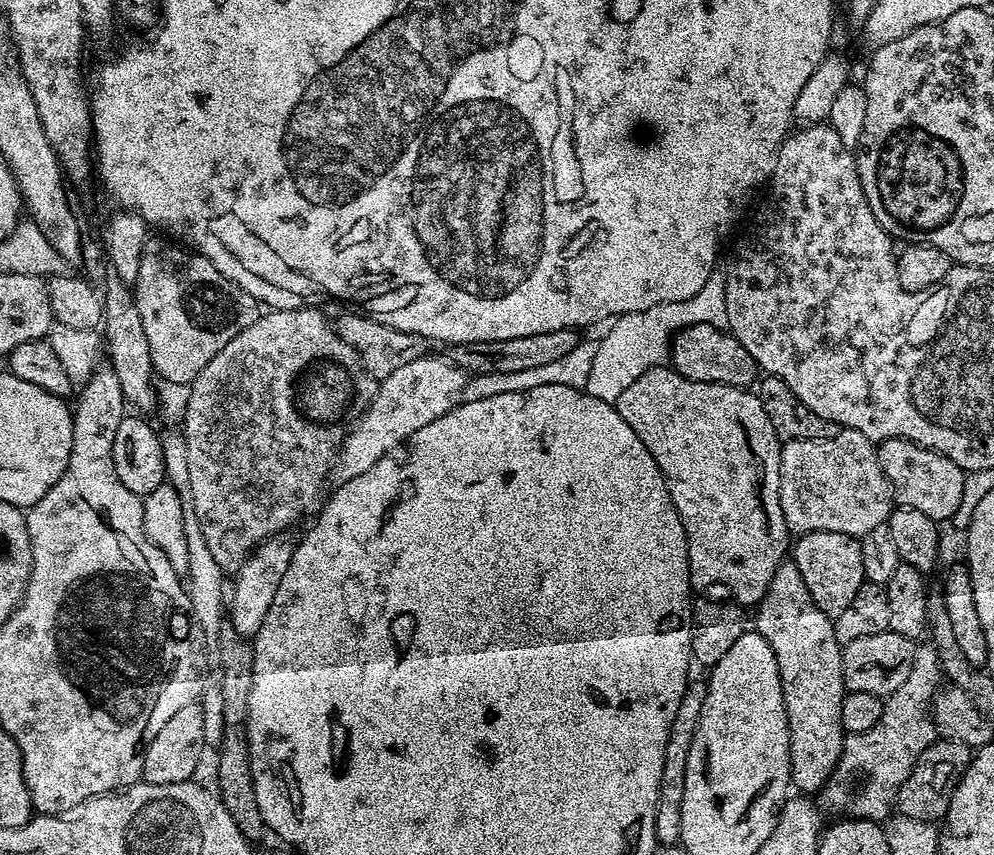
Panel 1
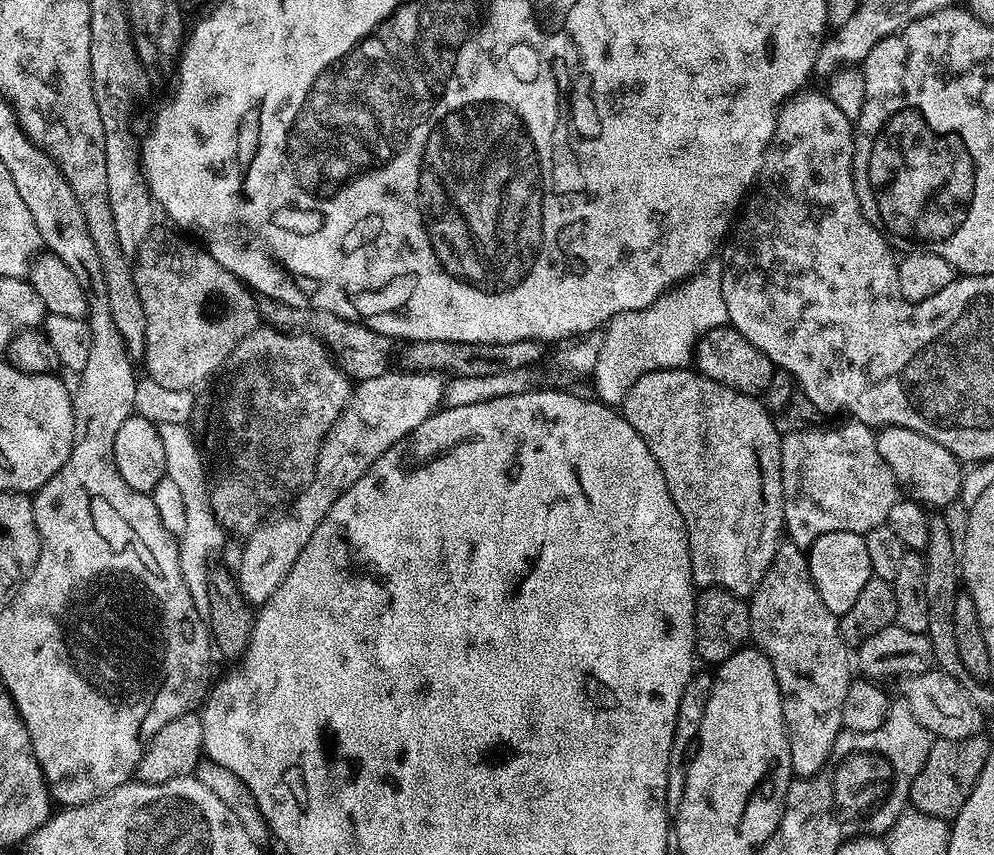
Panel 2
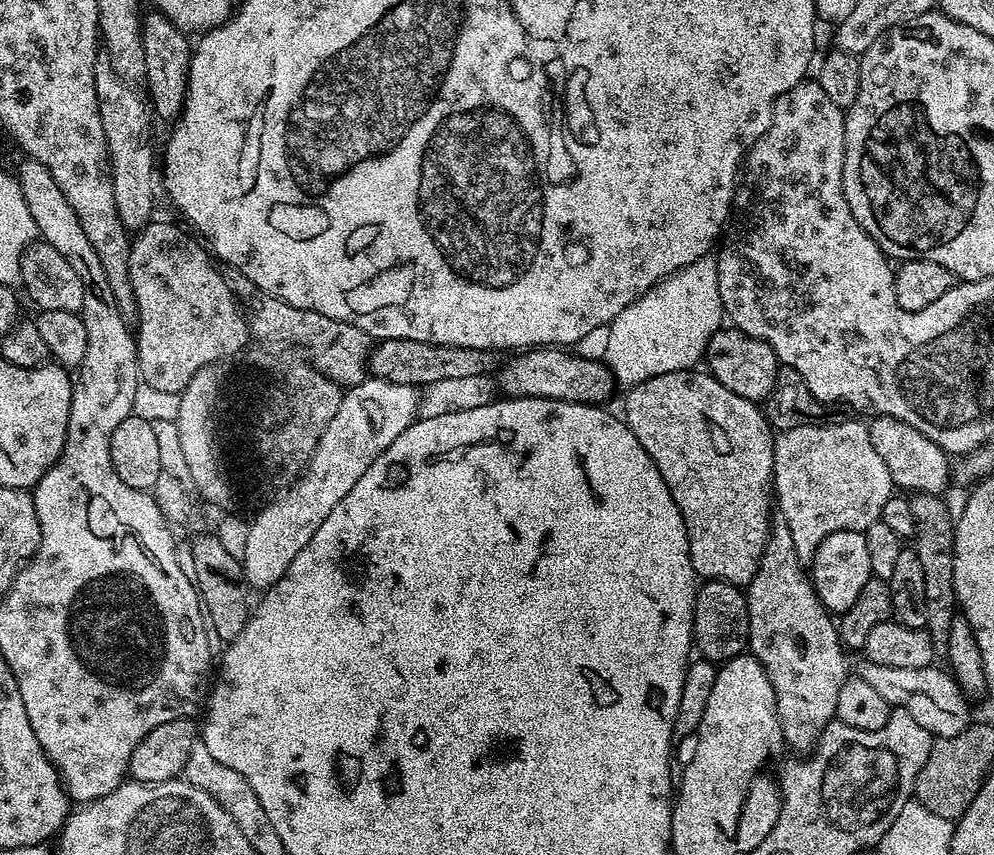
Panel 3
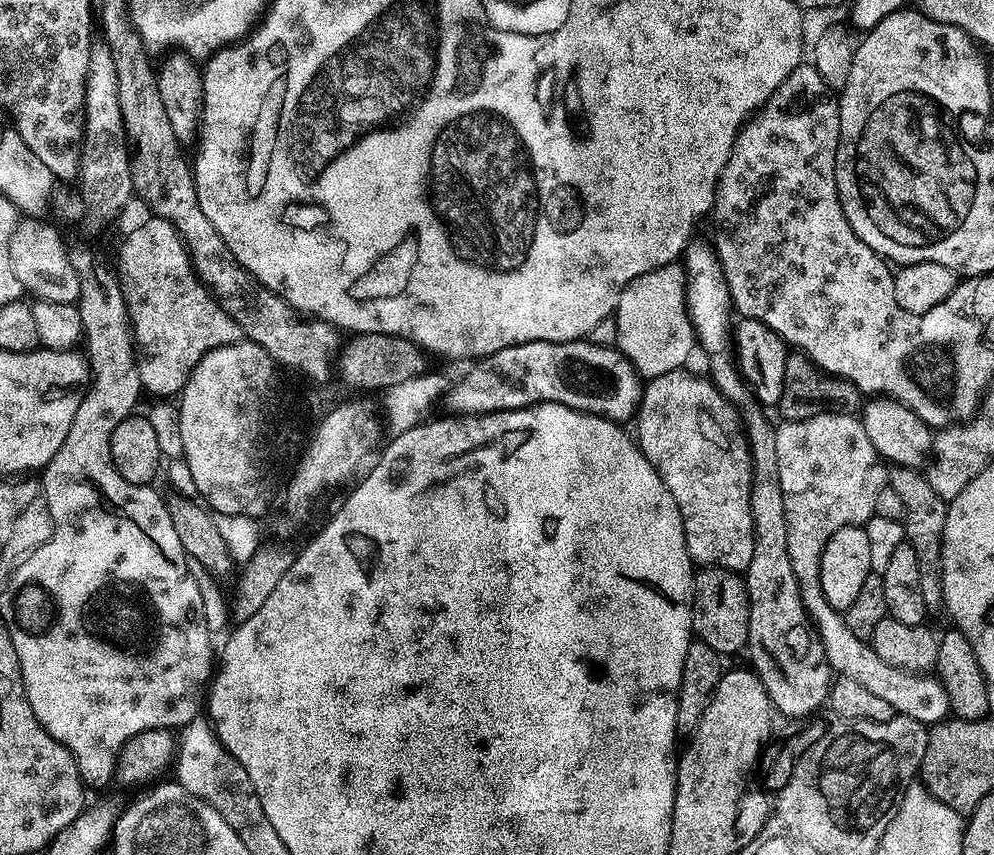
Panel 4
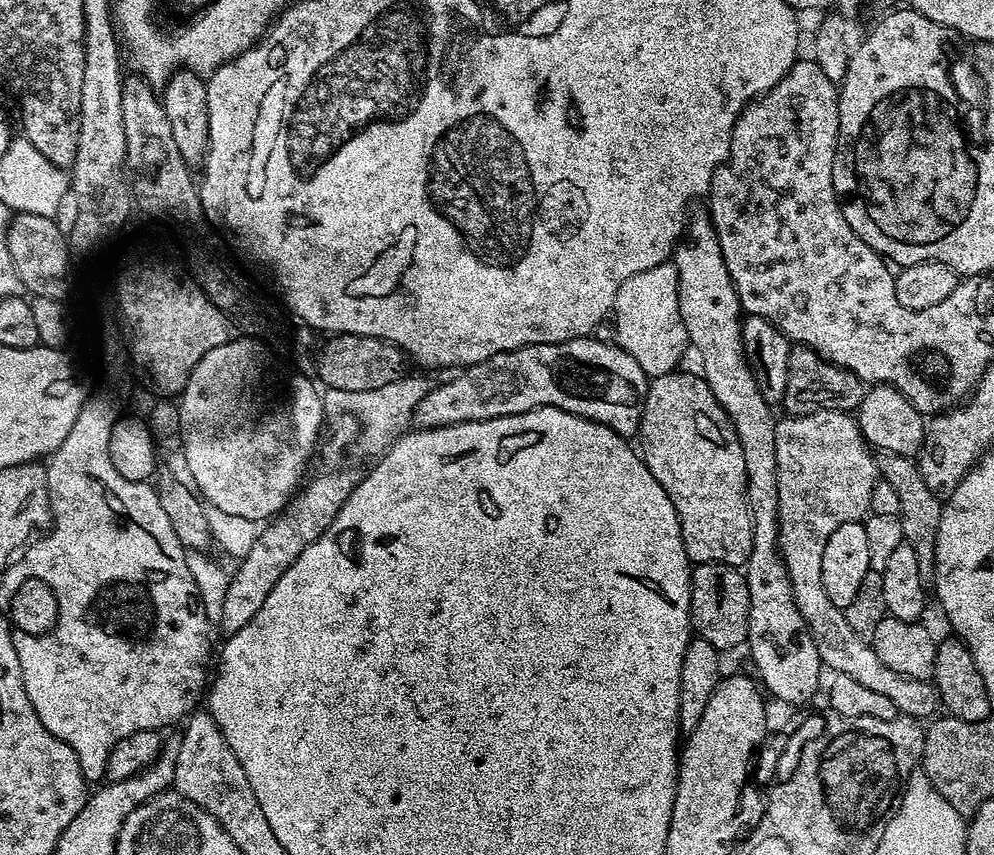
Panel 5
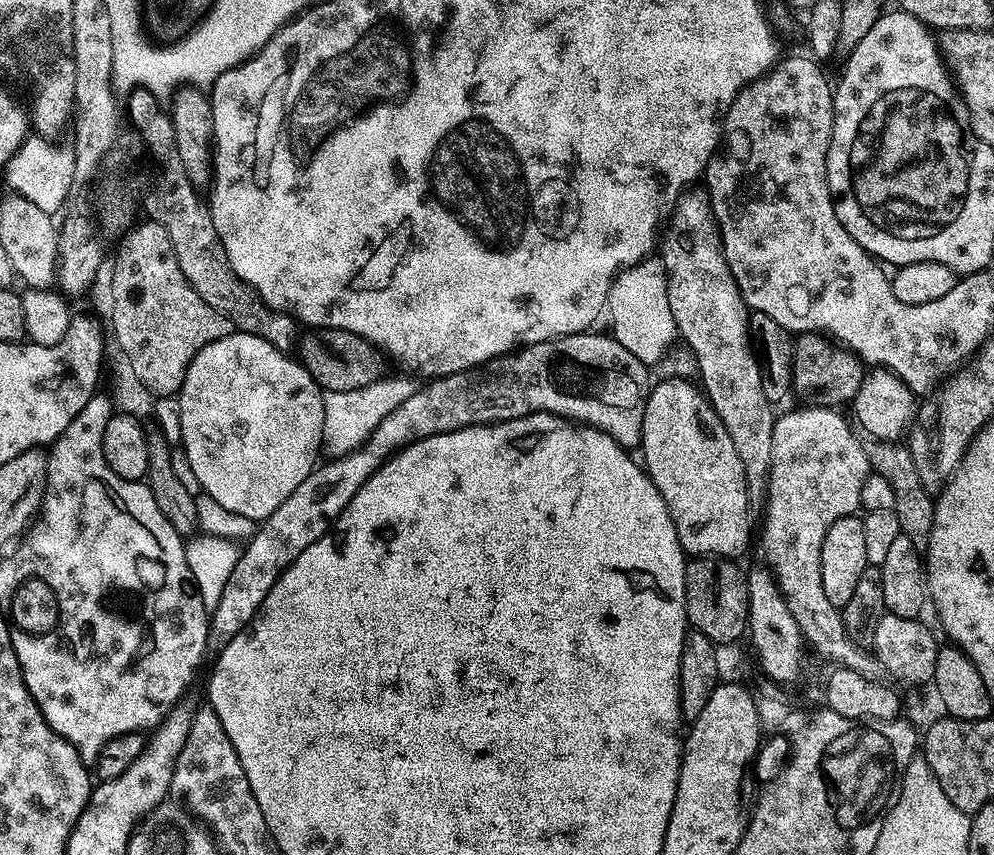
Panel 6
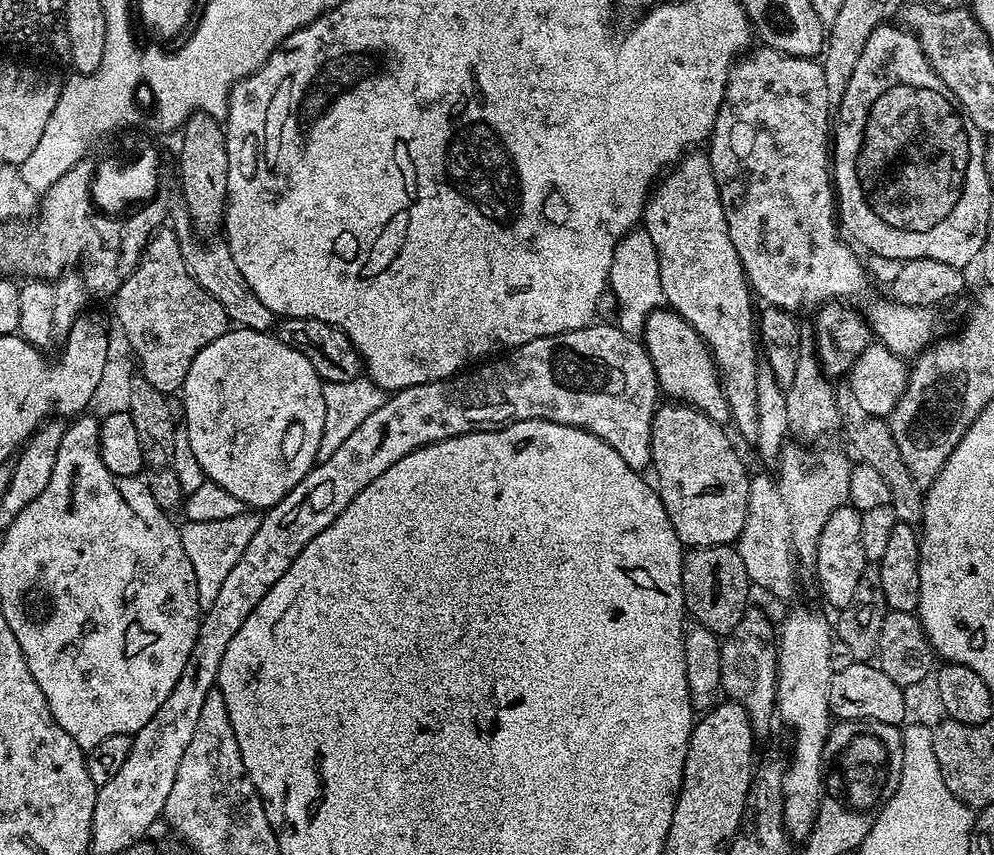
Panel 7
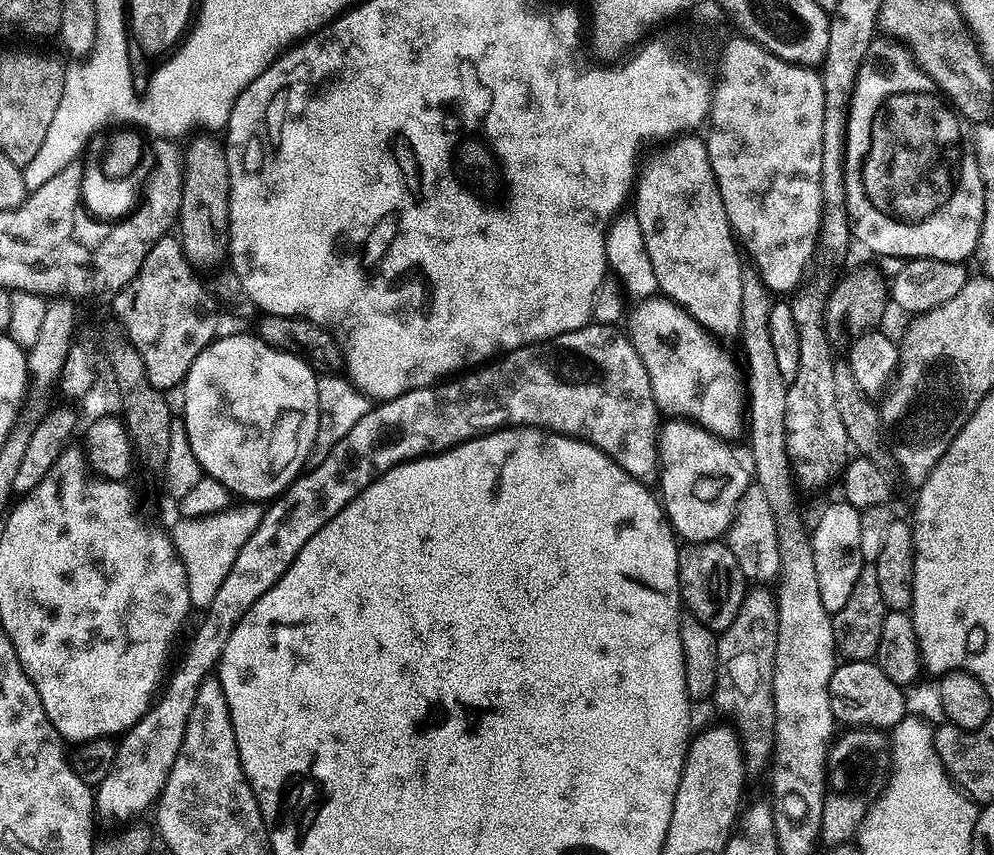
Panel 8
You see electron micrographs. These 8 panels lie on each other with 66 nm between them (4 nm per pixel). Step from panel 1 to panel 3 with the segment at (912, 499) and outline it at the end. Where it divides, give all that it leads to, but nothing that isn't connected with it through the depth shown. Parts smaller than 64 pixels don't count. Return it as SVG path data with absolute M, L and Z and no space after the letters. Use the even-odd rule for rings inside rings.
M877 416L868 424L870 442L874 442L874 450L886 462L886 470L890 470L893 485L908 494L925 492L941 495L950 484L950 456L944 449L934 443L922 430L914 430L906 422L889 416Z

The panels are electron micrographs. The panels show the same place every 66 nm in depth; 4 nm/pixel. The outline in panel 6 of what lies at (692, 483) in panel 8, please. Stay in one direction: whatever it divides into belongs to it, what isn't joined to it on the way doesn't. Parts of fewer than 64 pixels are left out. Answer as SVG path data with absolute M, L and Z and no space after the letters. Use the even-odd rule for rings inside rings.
M672 376L669 380L660 380L657 384L655 381L651 385L646 398L646 410L642 414L642 438L639 446L639 451L644 452L642 467L654 482L654 486L658 486L658 494L662 494L670 518L676 523L676 533L685 553L693 557L736 558L748 544L750 509L746 470L742 470L738 450L734 450L730 434L726 434L722 418L718 418L718 414L712 409L707 395L693 384Z

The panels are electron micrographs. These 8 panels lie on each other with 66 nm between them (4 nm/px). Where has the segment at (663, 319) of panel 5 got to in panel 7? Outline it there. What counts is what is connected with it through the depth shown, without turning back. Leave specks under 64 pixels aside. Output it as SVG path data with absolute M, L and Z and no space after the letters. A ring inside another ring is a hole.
M642 228L633 229L617 241L609 272L609 289L618 302L617 325L626 333L641 333L646 317L664 300L657 254Z

